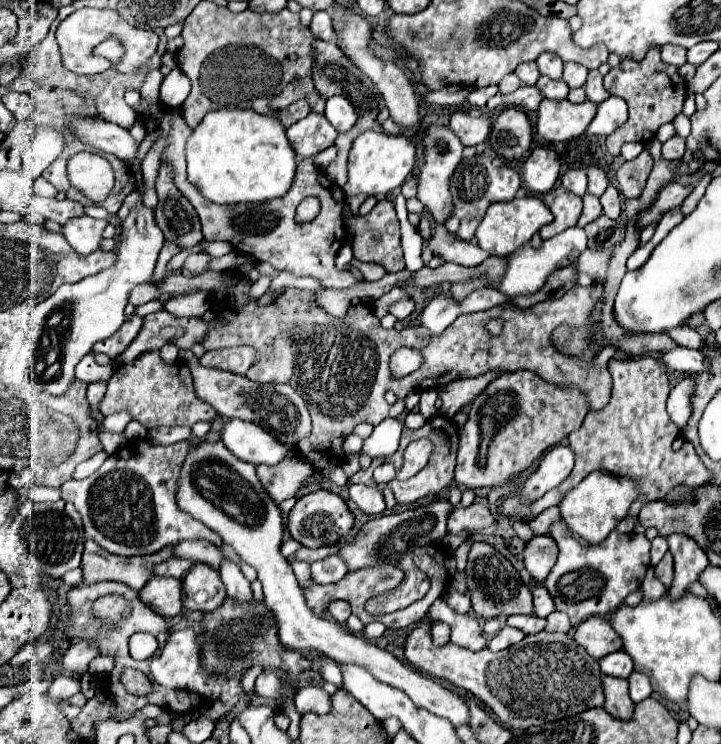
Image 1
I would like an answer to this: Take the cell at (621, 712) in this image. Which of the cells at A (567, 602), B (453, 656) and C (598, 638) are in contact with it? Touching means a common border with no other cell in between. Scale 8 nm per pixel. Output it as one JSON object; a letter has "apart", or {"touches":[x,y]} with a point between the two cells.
{"A":"apart","B":{"touches":[603,691]},"C":"apart"}

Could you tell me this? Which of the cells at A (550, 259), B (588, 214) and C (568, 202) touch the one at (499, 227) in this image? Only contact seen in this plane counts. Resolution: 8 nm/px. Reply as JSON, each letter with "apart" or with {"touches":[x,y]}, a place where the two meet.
{"A":{"touches":[518,249]},"B":"apart","C":{"touches":[548,223]}}

